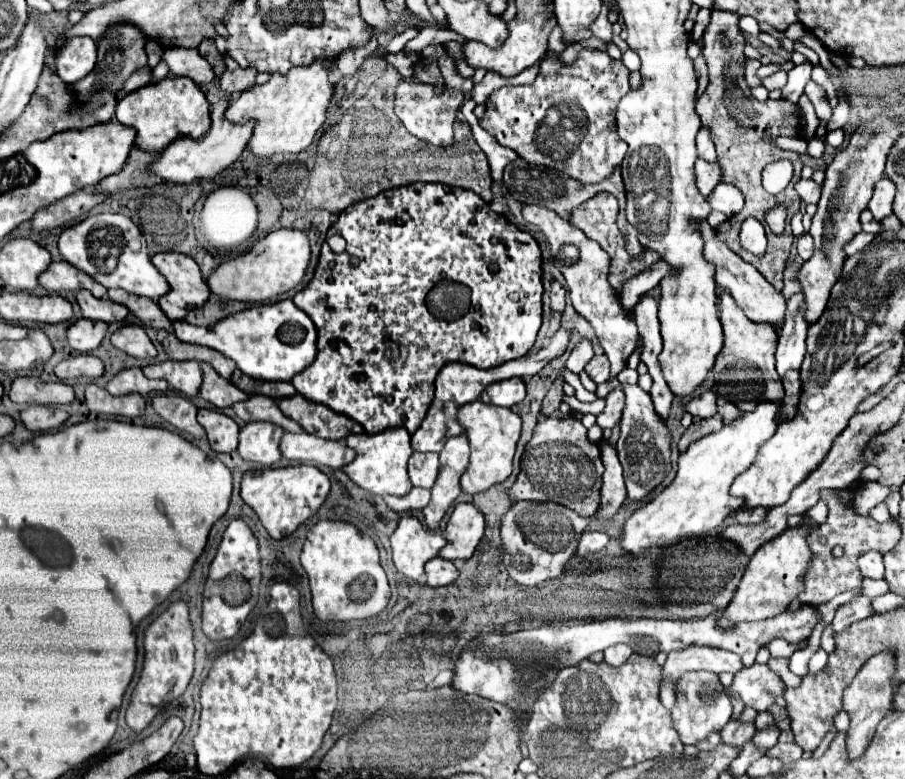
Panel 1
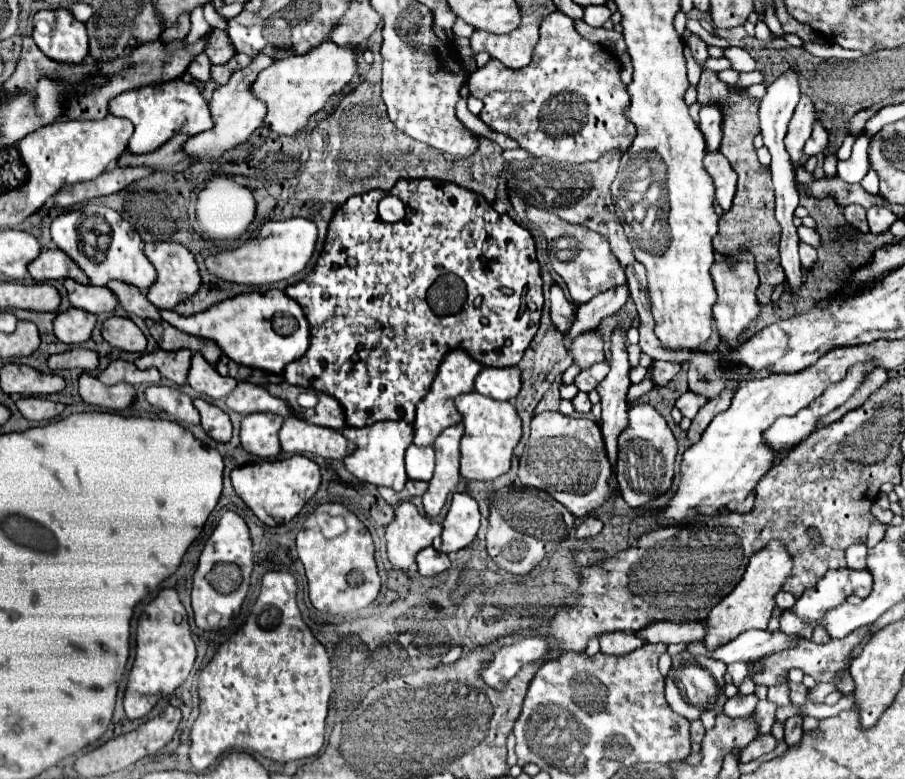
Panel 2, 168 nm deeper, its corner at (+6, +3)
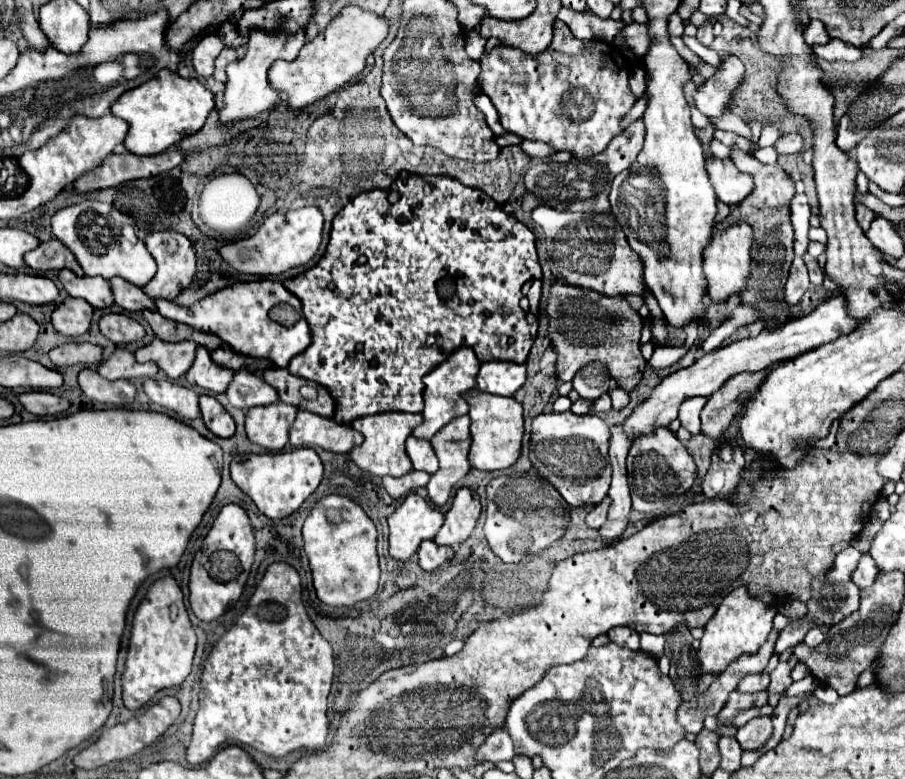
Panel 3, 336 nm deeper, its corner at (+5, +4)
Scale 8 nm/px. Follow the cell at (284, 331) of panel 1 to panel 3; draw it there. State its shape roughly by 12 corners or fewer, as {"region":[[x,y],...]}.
{"region":[[279,281],[235,283],[163,317],[235,353],[287,367],[311,345],[301,301]]}

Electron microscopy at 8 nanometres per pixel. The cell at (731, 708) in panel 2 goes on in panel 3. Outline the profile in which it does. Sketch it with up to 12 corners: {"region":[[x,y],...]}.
{"region":[[769,675],[743,677],[739,693],[759,693],[769,685]]}

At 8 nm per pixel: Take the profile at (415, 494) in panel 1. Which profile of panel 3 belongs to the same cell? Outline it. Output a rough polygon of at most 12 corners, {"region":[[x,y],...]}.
{"region":[[411,471],[405,477],[383,477],[385,491],[399,499],[425,487],[427,473]]}

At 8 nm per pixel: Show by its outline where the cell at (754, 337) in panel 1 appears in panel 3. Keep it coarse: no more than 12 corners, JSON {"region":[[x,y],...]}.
{"region":[[753,229],[713,233],[703,269],[713,303],[739,295],[753,273]]}

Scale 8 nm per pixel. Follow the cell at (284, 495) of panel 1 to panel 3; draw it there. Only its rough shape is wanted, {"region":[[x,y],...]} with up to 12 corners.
{"region":[[313,449],[241,455],[231,479],[269,519],[319,487]]}

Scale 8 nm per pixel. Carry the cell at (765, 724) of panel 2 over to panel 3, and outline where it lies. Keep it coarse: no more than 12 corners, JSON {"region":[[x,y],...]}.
{"region":[[779,663],[771,673],[769,695],[787,695],[793,683],[789,663]]}

